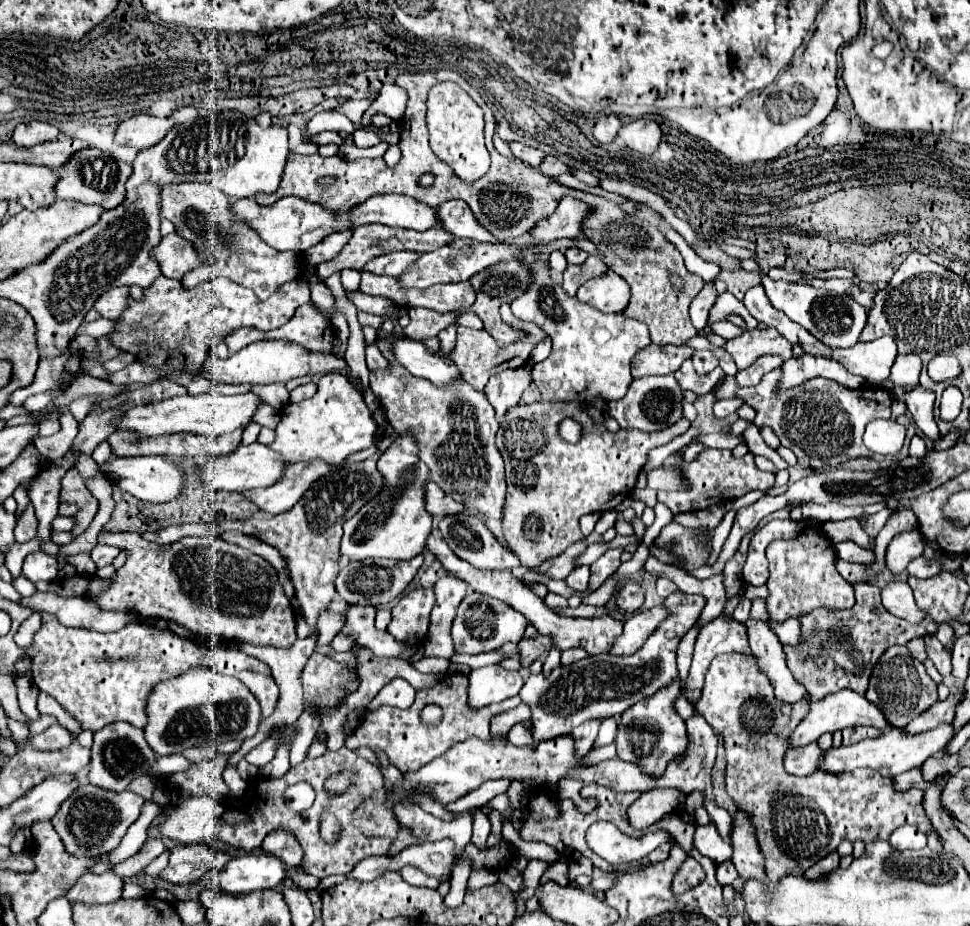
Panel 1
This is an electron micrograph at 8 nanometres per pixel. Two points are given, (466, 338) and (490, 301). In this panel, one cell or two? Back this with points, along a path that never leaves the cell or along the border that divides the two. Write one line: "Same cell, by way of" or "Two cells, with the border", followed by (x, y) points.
Two cells, with the border (484, 329), (489, 334), (491, 334), (491, 336), (500, 345), (509, 345), (511, 342)

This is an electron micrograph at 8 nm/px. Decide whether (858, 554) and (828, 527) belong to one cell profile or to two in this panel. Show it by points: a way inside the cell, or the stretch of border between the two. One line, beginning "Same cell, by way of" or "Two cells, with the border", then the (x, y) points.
Two cells, with the border (834, 545), (840, 542), (850, 540), (855, 542), (864, 549), (873, 550)

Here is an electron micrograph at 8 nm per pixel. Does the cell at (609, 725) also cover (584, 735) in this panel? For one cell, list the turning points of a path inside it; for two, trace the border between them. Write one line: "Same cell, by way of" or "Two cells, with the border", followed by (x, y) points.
Two cells, with the border (594, 747), (595, 740), (597, 739), (599, 733), (599, 728), (601, 727), (601, 720)

